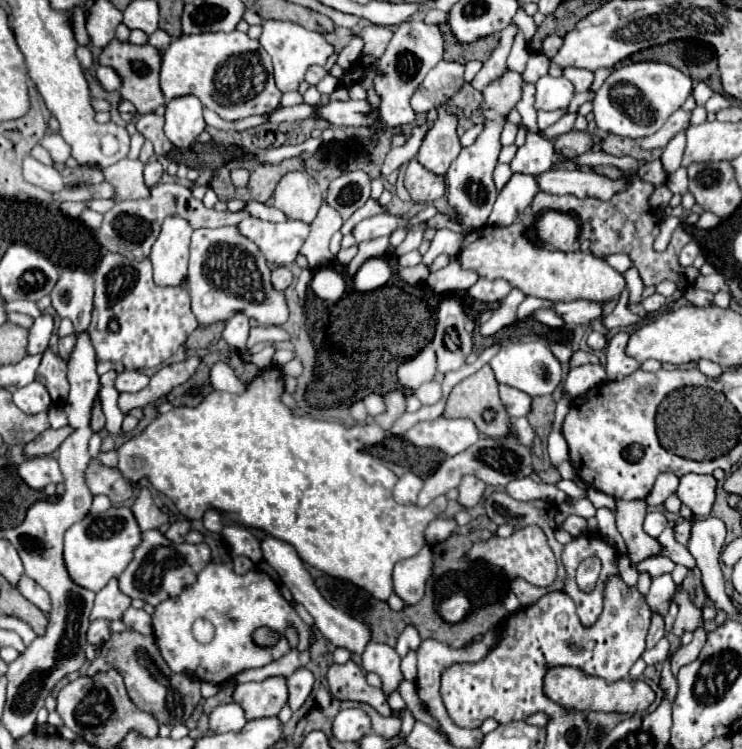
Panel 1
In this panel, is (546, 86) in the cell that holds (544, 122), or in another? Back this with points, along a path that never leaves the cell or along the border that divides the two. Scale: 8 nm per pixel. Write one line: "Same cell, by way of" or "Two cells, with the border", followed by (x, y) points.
Two cells, with the border (538, 112), (553, 112), (557, 109), (567, 108)

